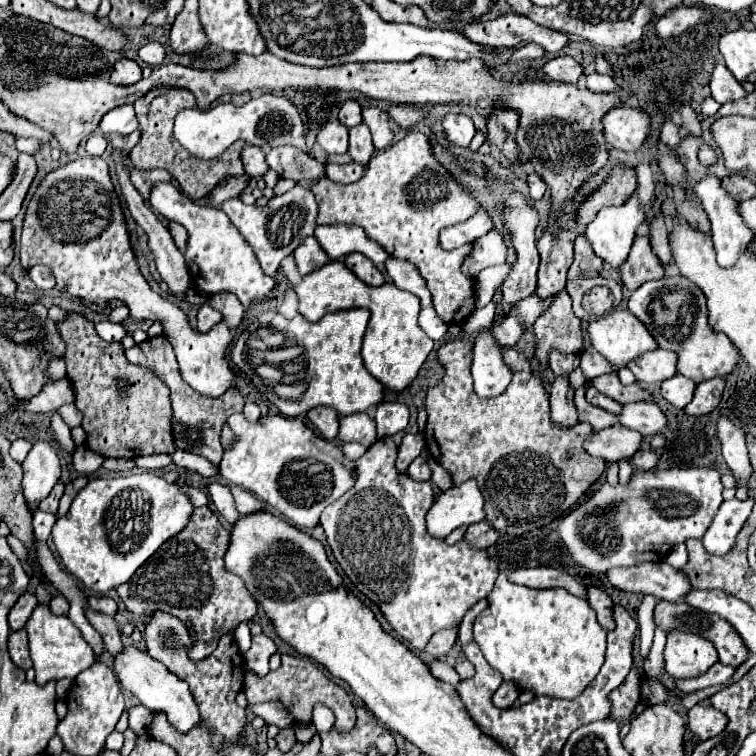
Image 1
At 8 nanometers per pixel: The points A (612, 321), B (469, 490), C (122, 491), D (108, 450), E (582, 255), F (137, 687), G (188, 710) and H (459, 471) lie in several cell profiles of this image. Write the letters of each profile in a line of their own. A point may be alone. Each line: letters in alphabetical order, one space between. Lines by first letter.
A
B
C
D
E
F G
H

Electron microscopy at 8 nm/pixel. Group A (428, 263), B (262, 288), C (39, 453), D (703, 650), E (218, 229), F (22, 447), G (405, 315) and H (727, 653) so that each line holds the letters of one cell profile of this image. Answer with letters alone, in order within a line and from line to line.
A
B E
C
D
F
G
H

